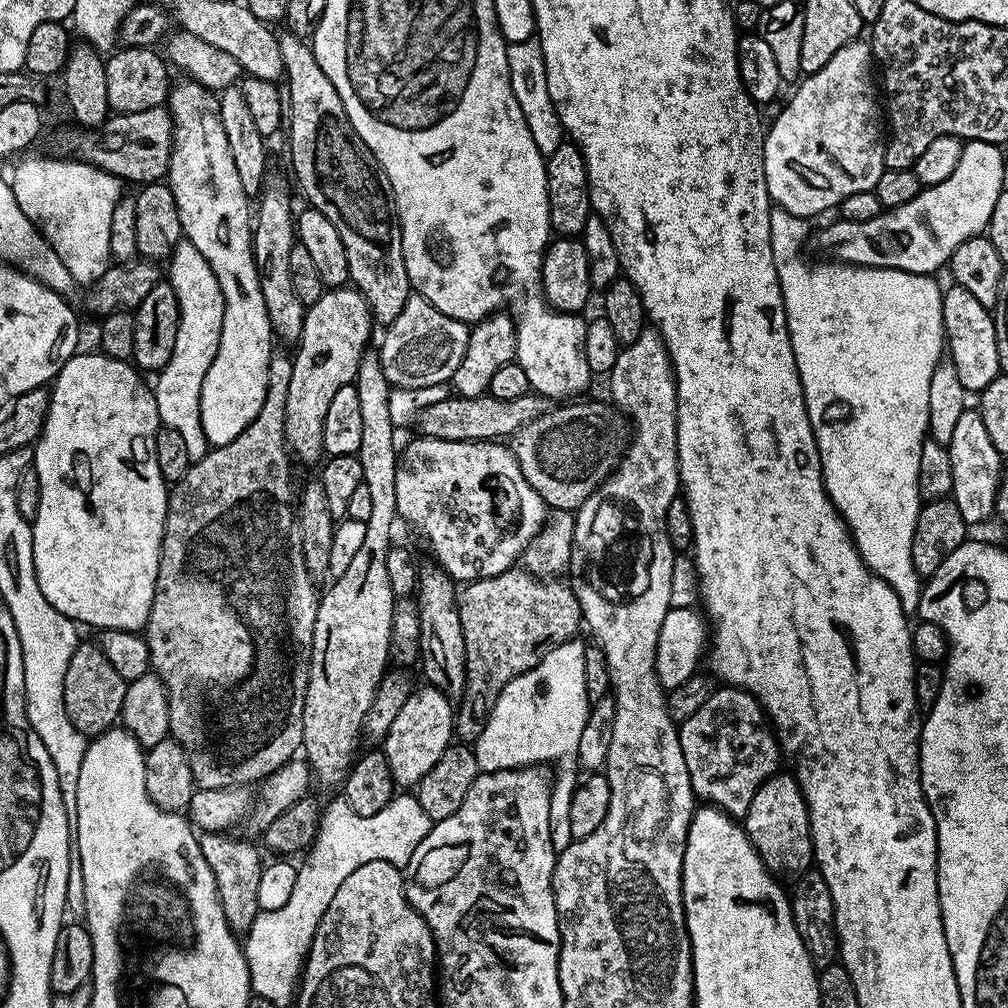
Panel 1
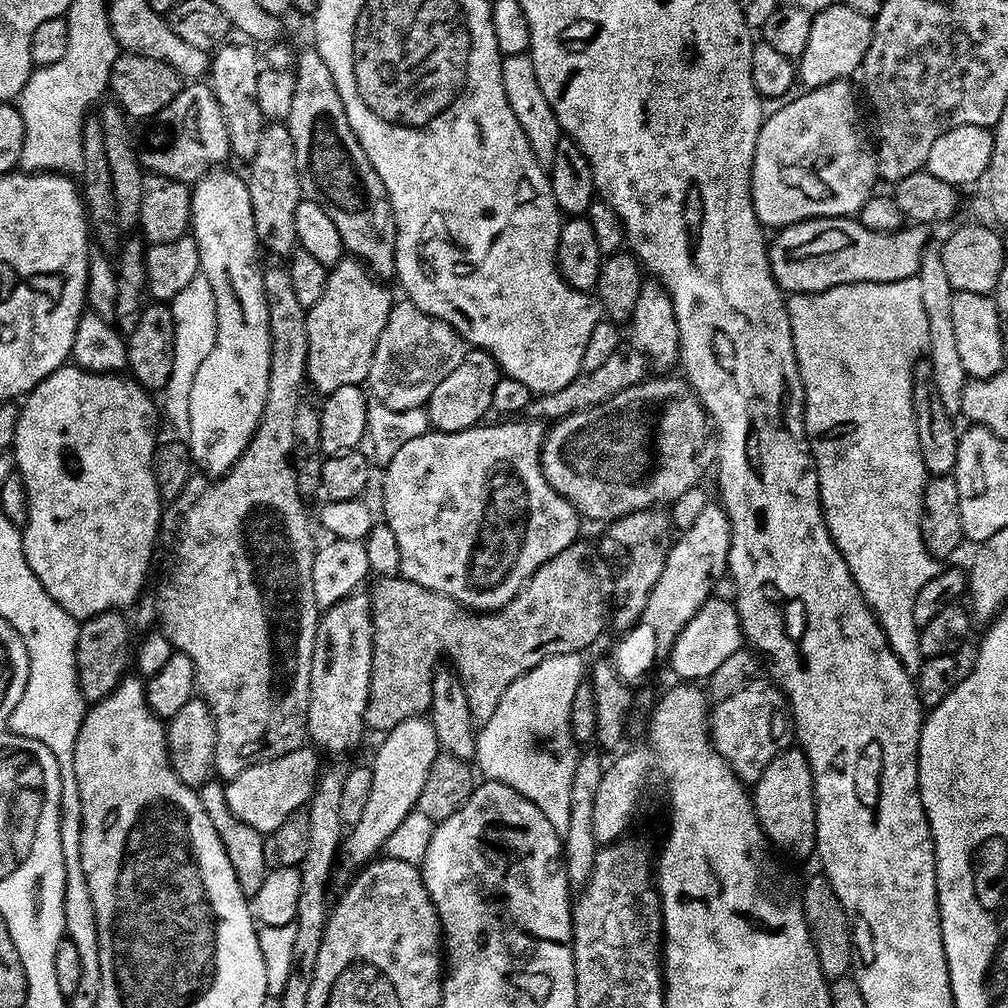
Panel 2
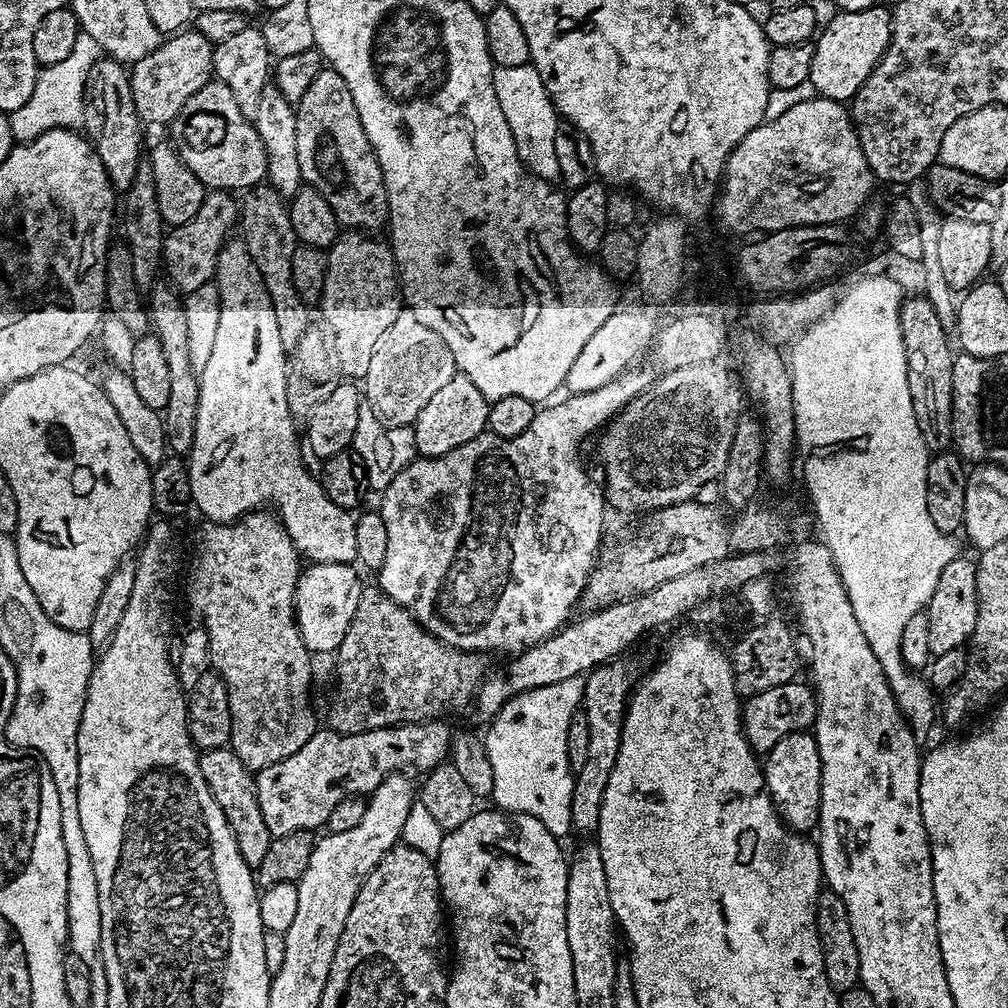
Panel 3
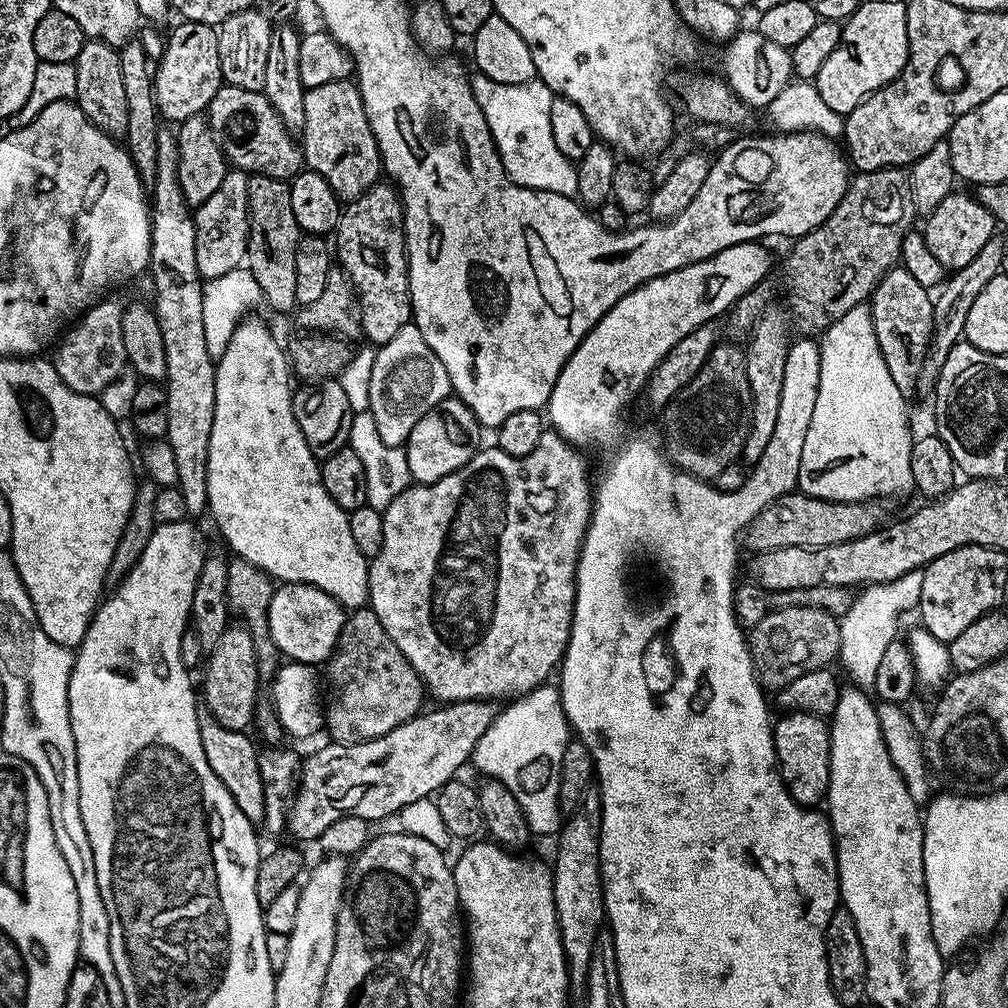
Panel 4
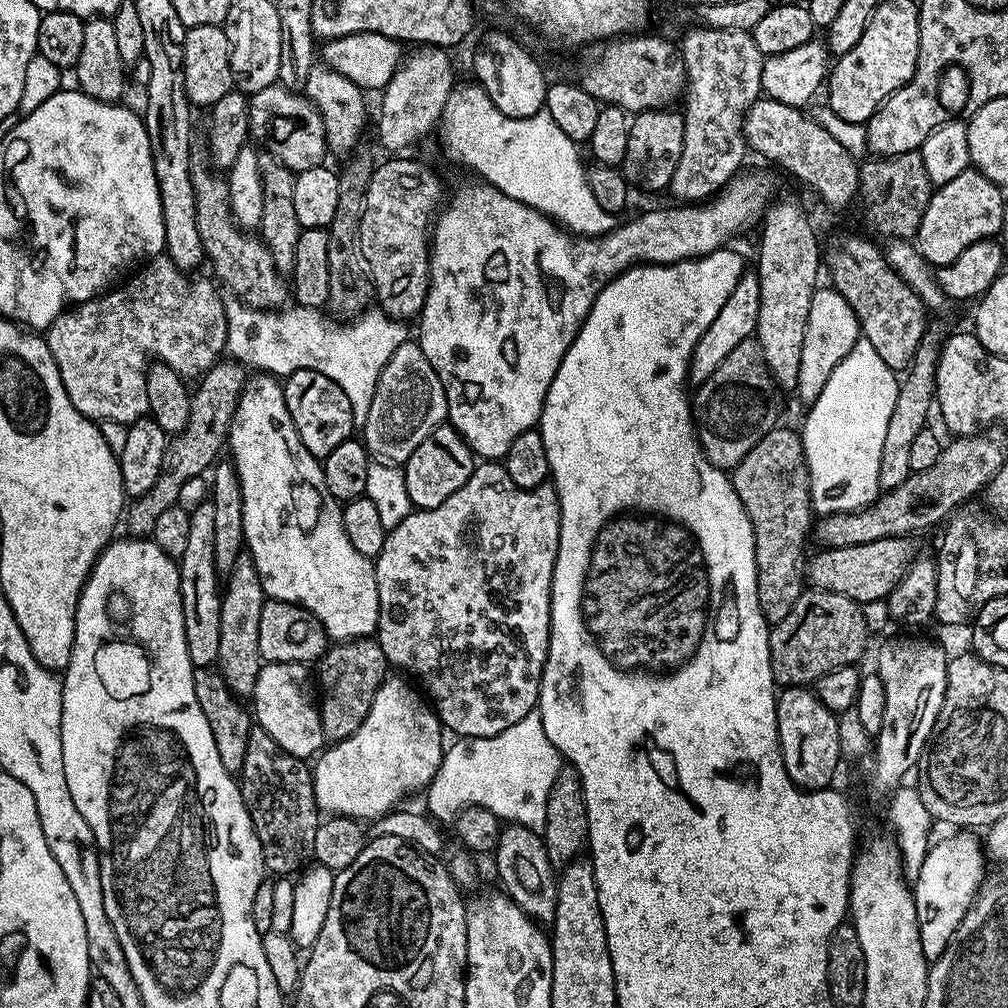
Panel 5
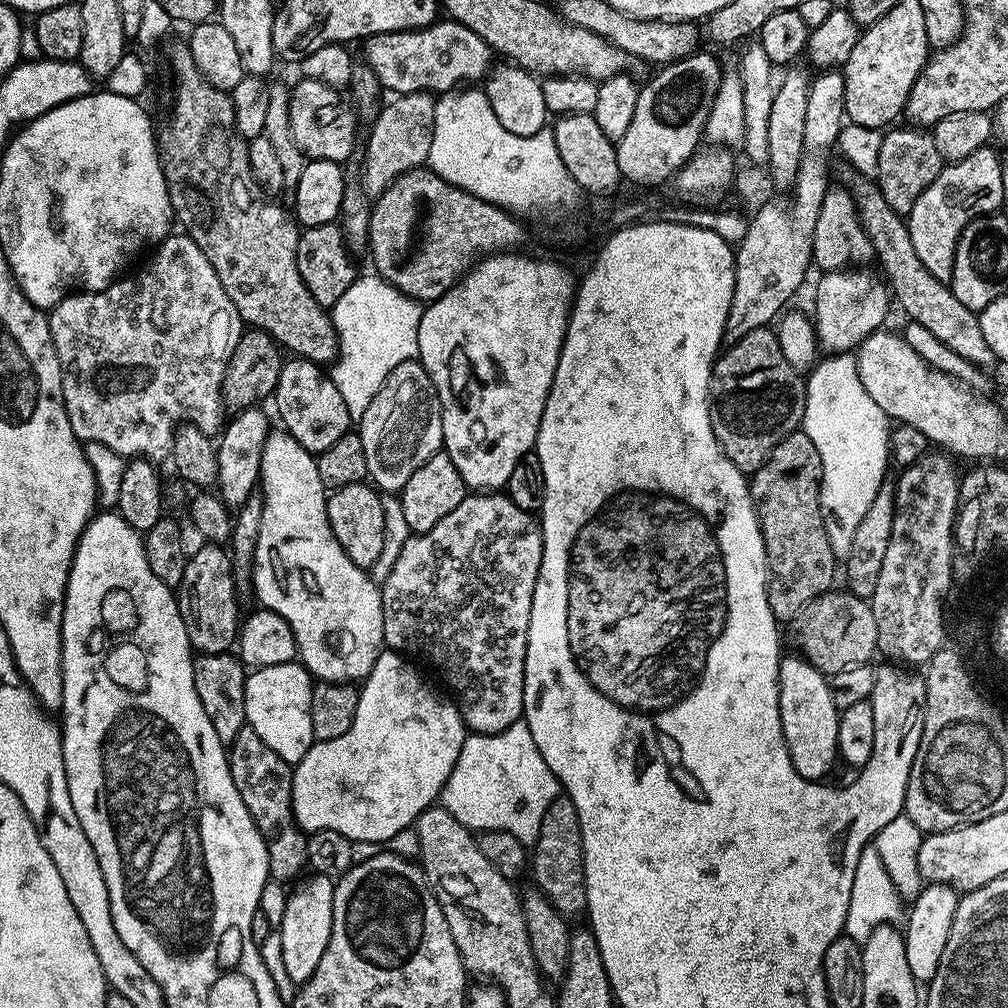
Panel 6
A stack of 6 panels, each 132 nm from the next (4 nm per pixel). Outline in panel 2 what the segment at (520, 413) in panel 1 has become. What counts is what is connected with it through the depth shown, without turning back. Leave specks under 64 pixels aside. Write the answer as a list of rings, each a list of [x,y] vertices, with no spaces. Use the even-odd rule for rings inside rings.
[[[635,346],[618,347],[614,350],[614,354],[610,354],[610,358],[606,358],[606,362],[602,362],[602,366],[589,372],[581,370],[573,380],[566,382],[566,386],[562,386],[562,390],[550,390],[537,395],[530,402],[527,415],[541,422],[555,422],[575,412],[602,406],[602,402],[610,402],[614,394],[622,394],[622,390],[630,390],[630,386],[641,384],[649,372],[648,359],[644,357],[639,348]]]

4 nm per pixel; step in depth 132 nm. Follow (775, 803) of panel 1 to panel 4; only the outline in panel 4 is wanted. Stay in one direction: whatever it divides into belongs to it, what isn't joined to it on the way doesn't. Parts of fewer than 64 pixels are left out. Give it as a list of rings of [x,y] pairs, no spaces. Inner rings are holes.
[[[789,711],[775,721],[772,737],[780,777],[789,794],[805,806],[816,806],[827,797],[830,782],[830,728],[825,717]]]

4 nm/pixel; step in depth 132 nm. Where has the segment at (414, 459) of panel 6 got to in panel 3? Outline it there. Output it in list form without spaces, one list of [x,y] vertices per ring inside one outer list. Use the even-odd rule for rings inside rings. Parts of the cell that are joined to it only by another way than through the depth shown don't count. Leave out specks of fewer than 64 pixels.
[[[401,307],[398,318],[378,338],[374,354],[370,357],[370,370],[362,381],[362,396],[374,410],[378,422],[387,428],[407,428],[415,425],[418,414],[426,402],[441,386],[446,386],[458,374],[450,346],[425,326],[411,308]]]

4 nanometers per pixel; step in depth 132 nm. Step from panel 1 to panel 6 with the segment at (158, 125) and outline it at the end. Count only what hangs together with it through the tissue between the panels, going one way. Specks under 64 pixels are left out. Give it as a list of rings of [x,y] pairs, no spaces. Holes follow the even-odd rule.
[[[300,78],[296,88],[291,89],[288,105],[290,106],[290,134],[294,134],[294,142],[298,150],[308,160],[329,160],[335,164],[344,159],[356,148],[356,124],[358,117],[353,105],[344,100],[339,91],[323,84],[320,80]]]

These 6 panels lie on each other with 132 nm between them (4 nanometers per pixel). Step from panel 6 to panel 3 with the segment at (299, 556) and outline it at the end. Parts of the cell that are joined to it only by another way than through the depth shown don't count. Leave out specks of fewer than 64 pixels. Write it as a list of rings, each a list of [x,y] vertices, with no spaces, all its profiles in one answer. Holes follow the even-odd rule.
[[[229,239],[218,254],[214,283],[216,291],[220,293],[218,330],[214,334],[214,350],[210,350],[206,366],[198,372],[200,389],[194,442],[191,452],[186,456],[195,511],[200,511],[205,521],[231,524],[247,512],[271,506],[284,521],[294,546],[309,561],[317,564],[352,564],[356,560],[355,519],[350,518],[349,513],[338,505],[332,504],[319,479],[304,469],[298,457],[292,456],[298,424],[286,406],[288,358],[278,334],[278,321],[274,319],[274,310],[266,294],[262,274],[258,274],[258,266],[254,266],[243,239]]]

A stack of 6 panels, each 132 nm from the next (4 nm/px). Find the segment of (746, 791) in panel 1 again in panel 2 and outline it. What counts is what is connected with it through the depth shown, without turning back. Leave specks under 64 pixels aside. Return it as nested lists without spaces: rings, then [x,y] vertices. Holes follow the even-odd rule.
[[[768,678],[751,680],[742,690],[730,694],[730,698],[715,701],[710,708],[708,727],[712,745],[745,786],[754,786],[762,778],[762,770],[789,747],[794,736],[788,698]]]

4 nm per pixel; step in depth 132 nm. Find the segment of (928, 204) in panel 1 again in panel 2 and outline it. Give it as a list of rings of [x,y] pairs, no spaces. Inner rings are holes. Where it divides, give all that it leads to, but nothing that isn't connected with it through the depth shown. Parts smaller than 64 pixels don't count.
[[[816,216],[779,229],[768,245],[770,270],[776,285],[785,293],[825,292],[843,284],[881,284],[898,282],[917,275],[925,248],[929,247],[929,229],[905,226],[897,232],[879,232],[846,216]]]

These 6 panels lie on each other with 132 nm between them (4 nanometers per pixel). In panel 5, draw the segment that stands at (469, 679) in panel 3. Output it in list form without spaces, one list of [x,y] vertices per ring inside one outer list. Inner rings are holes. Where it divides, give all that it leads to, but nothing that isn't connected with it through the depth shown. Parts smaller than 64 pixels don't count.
[[[374,638],[336,642],[318,661],[318,703],[324,739],[328,742],[345,740],[362,726],[374,696],[390,672],[388,659]]]

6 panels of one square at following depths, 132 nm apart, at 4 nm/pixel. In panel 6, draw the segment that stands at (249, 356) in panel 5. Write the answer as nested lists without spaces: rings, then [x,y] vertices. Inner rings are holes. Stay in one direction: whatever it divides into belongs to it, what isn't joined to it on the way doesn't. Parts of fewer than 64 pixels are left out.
[[[378,274],[357,275],[355,282],[338,298],[330,310],[332,324],[340,343],[339,353],[331,365],[330,375],[338,394],[346,402],[348,419],[358,422],[366,414],[366,406],[374,402],[374,394],[386,382],[390,370],[407,360],[419,357],[418,326],[421,305],[402,294]]]

